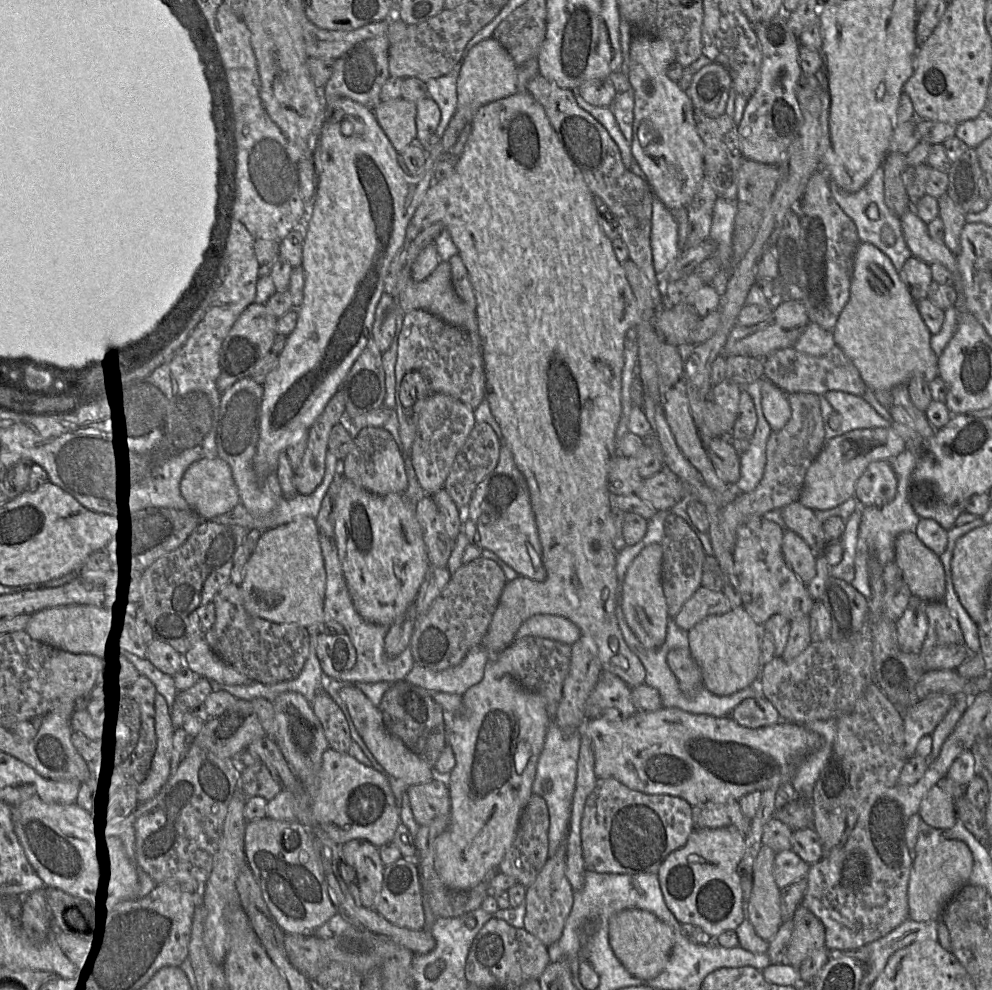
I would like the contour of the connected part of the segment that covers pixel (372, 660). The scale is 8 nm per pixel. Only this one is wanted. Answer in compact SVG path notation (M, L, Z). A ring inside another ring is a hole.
M319 534L319 540L326 572L325 600L323 607L324 622L335 620L340 623L356 649L355 665L351 670L343 673L338 680L365 683L393 683L404 680L414 664L411 648L408 646L402 653L395 657L387 656L384 650L384 638L390 626L369 622L358 614L348 592L334 541L324 534Z

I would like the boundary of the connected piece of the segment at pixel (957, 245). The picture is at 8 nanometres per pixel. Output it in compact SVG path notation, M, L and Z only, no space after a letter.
M948 193L939 199L939 216L944 224L944 243L949 250L958 255L961 251L961 232L966 222L966 214L953 202Z

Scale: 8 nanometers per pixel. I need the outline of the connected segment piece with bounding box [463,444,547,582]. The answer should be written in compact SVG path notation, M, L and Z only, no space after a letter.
M507 444L500 447L495 469L473 491L468 512L465 514L463 530L469 543L494 552L520 576L539 582L546 579L542 546L531 507L528 485L517 468L513 453Z

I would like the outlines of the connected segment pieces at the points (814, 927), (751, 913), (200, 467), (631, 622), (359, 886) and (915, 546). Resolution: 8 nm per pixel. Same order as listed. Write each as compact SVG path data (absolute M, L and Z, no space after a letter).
M799 904L792 918L793 931L785 963L799 967L809 955L825 947L825 927L806 907Z
M762 845L753 865L753 883L746 903L746 918L759 937L770 941L783 923L780 908L781 889L777 886L773 865L776 853Z
M219 457L201 459L192 463L182 477L180 489L190 508L203 520L211 520L225 514L241 502L231 468L227 462Z
M661 544L644 547L630 564L621 589L621 607L626 622L646 649L659 648L666 639L669 615L661 583L661 564Z
M352 839L341 846L341 877L356 902L366 908L376 907L382 889L384 867L379 848L365 839Z
M902 532L895 540L895 563L911 594L925 602L943 601L945 572L939 557L914 532Z

